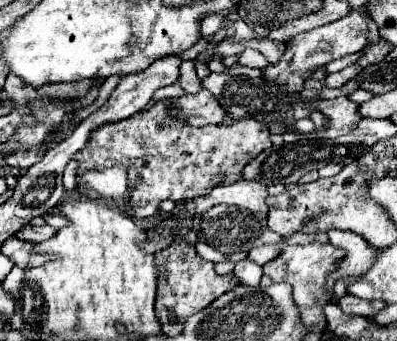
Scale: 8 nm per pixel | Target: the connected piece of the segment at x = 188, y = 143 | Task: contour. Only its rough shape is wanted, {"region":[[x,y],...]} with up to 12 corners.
{"region":[[168,103],[92,131],[78,173],[128,167],[128,215],[230,185],[268,127],[190,127]]}

